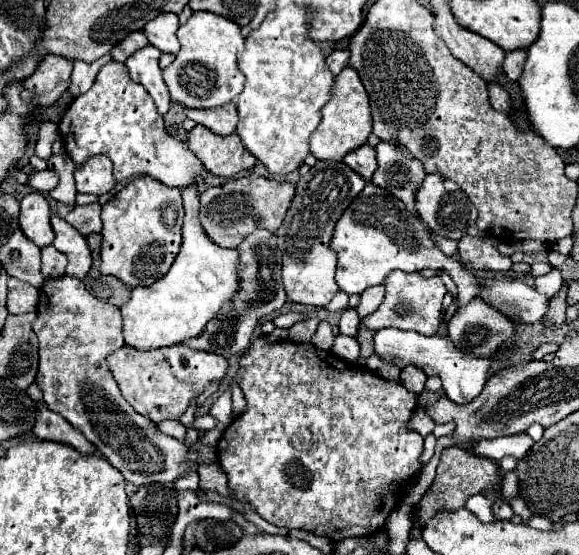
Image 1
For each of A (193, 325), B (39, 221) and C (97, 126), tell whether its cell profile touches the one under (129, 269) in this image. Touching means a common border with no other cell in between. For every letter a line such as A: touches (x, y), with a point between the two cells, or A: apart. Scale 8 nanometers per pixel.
A: touches (178, 249)
B: apart
C: touches (158, 180)

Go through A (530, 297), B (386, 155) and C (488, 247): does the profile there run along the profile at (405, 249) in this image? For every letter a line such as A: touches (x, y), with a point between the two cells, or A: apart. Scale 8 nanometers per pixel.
A: touches (481, 287)
B: touches (397, 197)
C: touches (465, 265)

